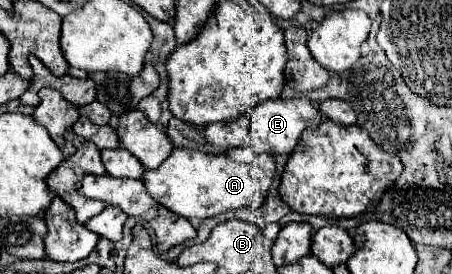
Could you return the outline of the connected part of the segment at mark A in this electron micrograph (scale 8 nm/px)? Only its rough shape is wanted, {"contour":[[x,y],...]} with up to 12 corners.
{"contour":[[175,147],[143,185],[189,221],[265,201],[275,159]]}

